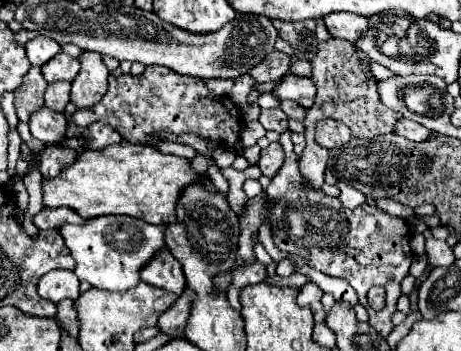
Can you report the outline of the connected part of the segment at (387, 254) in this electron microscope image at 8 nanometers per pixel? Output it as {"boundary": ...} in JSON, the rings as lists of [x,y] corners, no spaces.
{"boundary":[[[290,131],[280,135],[280,145],[286,159],[266,189],[266,207],[268,221],[272,221],[274,245],[280,251],[302,257],[316,271],[346,279],[366,309],[368,289],[374,285],[386,287],[384,309],[394,313],[396,301],[400,297],[400,281],[408,275],[412,263],[408,223],[380,209],[372,209],[366,203],[350,211],[340,203],[340,199],[328,197],[322,189],[312,189],[298,171],[298,157],[292,151]]]}

